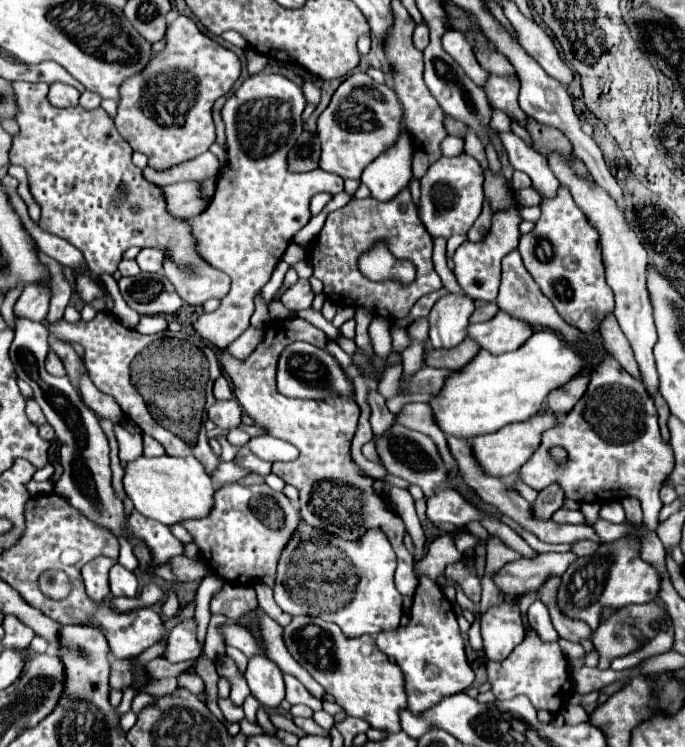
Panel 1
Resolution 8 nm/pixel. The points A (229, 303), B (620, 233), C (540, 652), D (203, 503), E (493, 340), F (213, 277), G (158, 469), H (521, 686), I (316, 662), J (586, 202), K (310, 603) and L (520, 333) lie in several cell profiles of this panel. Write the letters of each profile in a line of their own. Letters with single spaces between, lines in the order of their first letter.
A
B J
C H
D G
E L
F
I
K

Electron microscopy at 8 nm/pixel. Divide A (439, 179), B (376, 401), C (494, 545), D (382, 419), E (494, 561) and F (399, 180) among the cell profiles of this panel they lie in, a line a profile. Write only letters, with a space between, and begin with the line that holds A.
A
B D
C E
F

